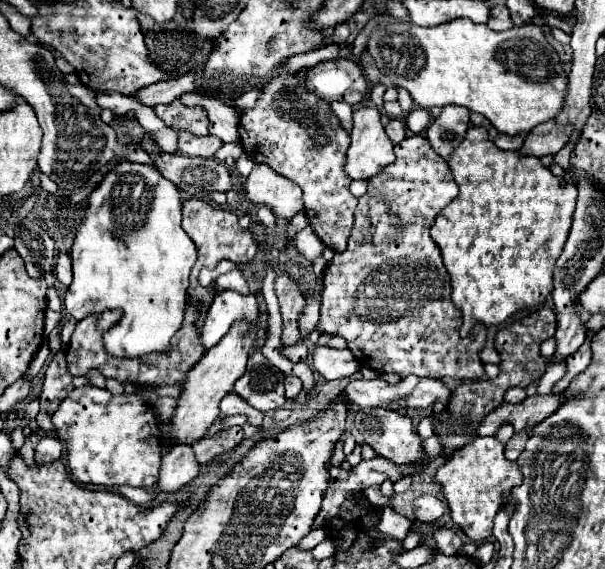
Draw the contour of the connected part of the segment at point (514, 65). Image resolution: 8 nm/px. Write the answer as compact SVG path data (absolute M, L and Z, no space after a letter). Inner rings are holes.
M455 19L437 27L419 27L403 21L401 25L383 29L383 33L375 33L375 37L371 37L367 43L367 51L373 55L379 71L395 85L407 89L419 107L431 109L447 103L463 105L469 111L485 115L499 133L529 133L533 127L537 127L537 123L555 119L565 107L569 83L567 67L545 39L541 27L533 23L511 27L507 31L493 31L487 25L475 25L469 19Z

